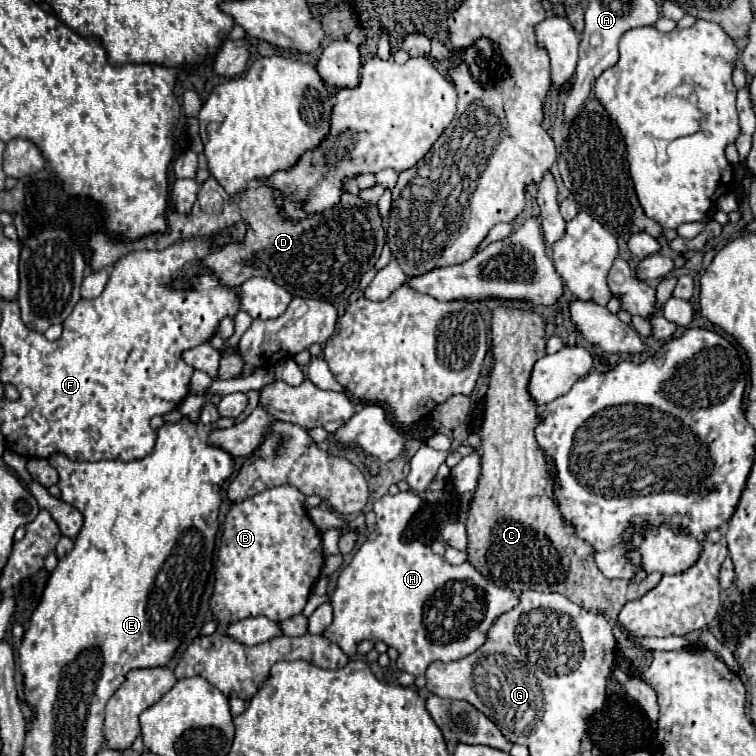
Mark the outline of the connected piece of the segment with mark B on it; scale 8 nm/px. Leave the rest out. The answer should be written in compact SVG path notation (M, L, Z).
M275 486L263 490L261 494L255 494L253 498L247 498L245 502L231 506L221 536L215 572L215 592L211 598L211 610L223 626L251 616L267 616L273 622L283 622L285 618L291 618L305 608L311 588L323 568L323 548L321 532L307 516L303 502L305 496L297 488Z

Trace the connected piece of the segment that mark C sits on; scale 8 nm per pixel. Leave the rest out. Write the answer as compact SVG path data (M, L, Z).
M497 308L491 324L493 336L493 372L489 378L483 442L481 442L481 478L467 514L467 562L473 564L489 582L513 592L539 590L559 592L577 606L603 614L615 628L619 650L633 660L635 672L645 670L649 650L639 650L617 626L617 614L625 602L637 600L657 586L661 574L653 572L643 582L609 580L595 566L595 550L581 542L569 524L561 518L553 502L553 484L547 478L549 464L535 440L537 406L529 398L529 370L537 358L545 356L545 322L539 314Z

